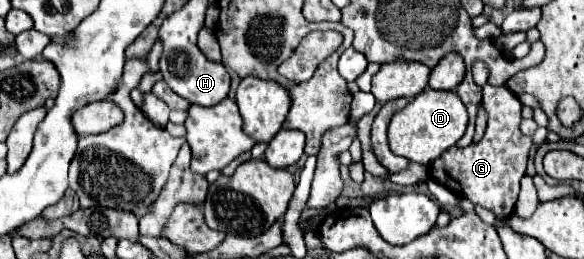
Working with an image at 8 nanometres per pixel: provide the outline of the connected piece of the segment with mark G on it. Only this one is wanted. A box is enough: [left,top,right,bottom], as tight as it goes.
[429,86,531,217]

